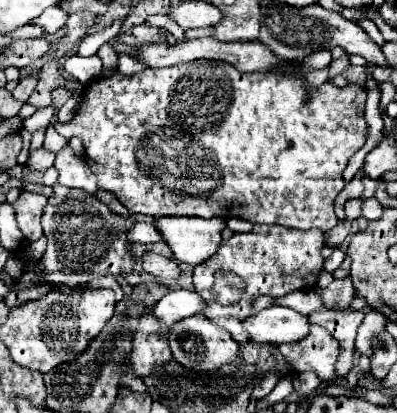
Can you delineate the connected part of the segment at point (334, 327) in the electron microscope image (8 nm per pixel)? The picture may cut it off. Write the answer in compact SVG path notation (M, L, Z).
M316 310L308 316L310 322L324 326L340 342L340 358L336 362L338 378L344 378L352 366L352 352L358 328L364 320L364 310Z

